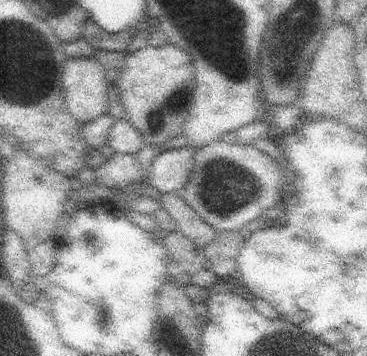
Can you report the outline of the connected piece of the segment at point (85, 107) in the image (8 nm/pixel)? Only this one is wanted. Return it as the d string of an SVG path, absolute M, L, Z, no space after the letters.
M94 56L67 58L63 79L68 111L83 124L96 121L112 110L108 102L111 81L104 66Z

